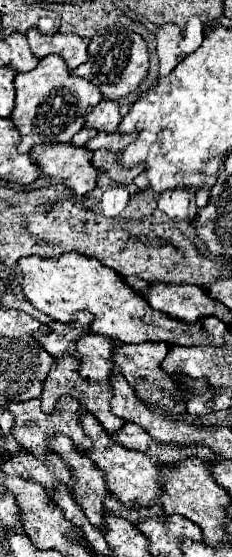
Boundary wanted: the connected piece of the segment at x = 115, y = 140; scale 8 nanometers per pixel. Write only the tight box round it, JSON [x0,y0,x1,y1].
[86,132,136,152]

